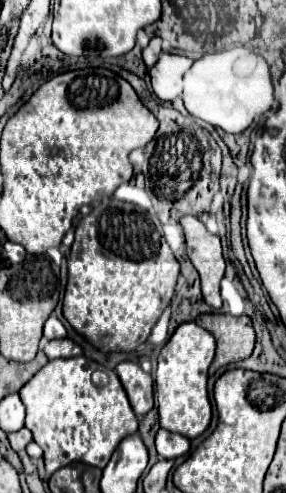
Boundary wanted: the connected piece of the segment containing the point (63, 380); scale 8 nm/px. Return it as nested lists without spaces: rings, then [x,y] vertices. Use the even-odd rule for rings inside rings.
[[[86,357],[54,359],[20,389],[20,399],[26,405],[26,427],[44,451],[48,475],[74,461],[104,469],[118,443],[138,431],[138,419],[132,413],[120,379],[114,371],[104,369],[108,383],[98,385],[92,379],[98,369],[100,365]]]

